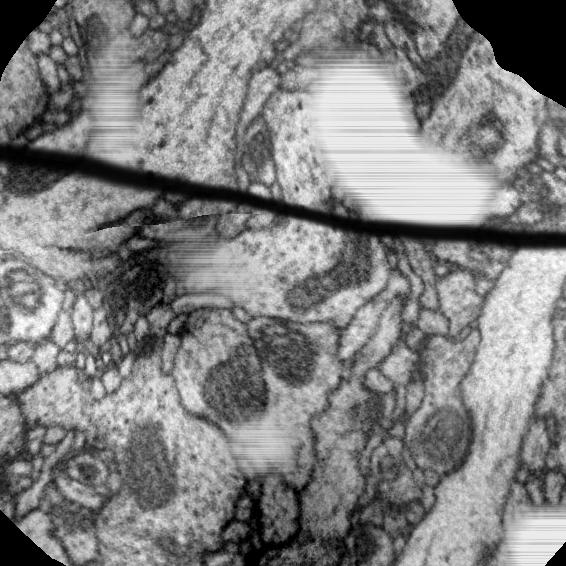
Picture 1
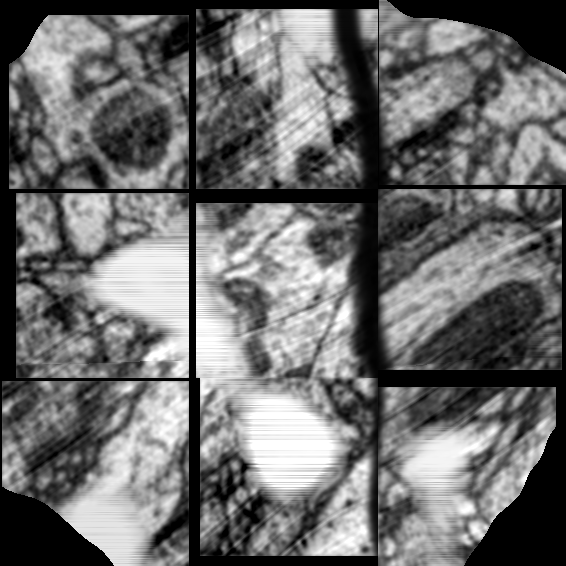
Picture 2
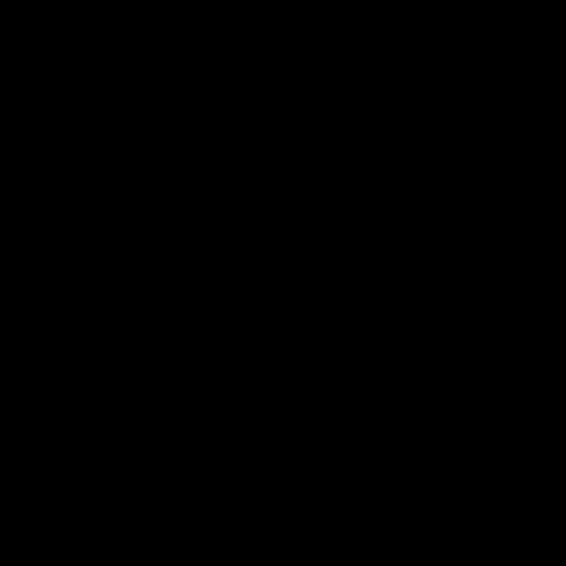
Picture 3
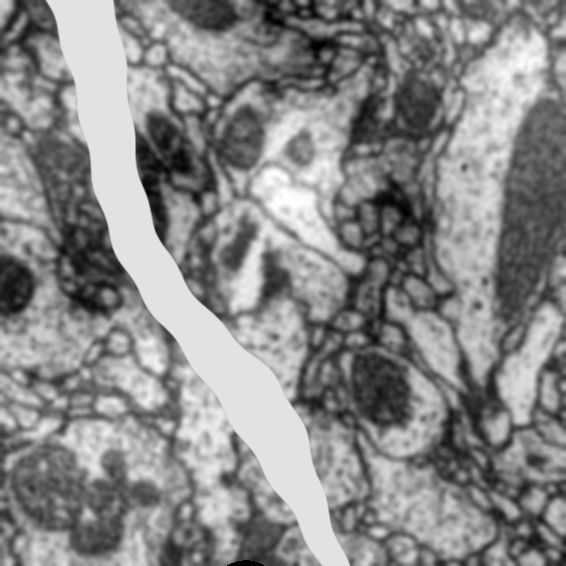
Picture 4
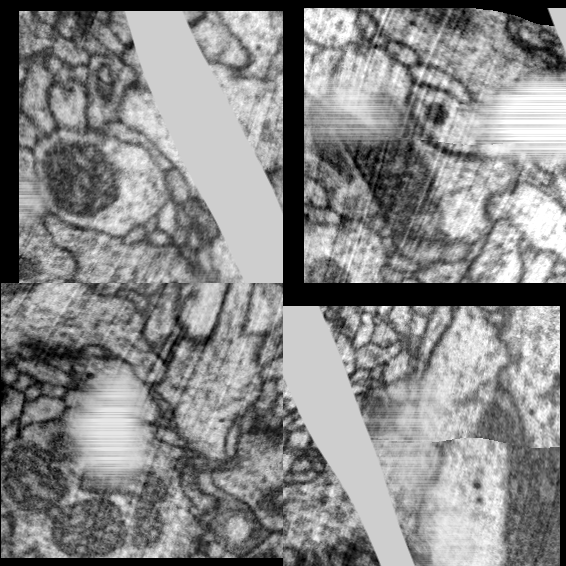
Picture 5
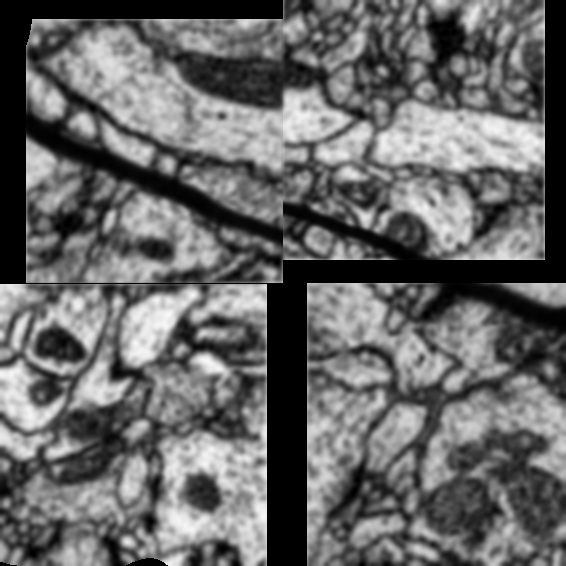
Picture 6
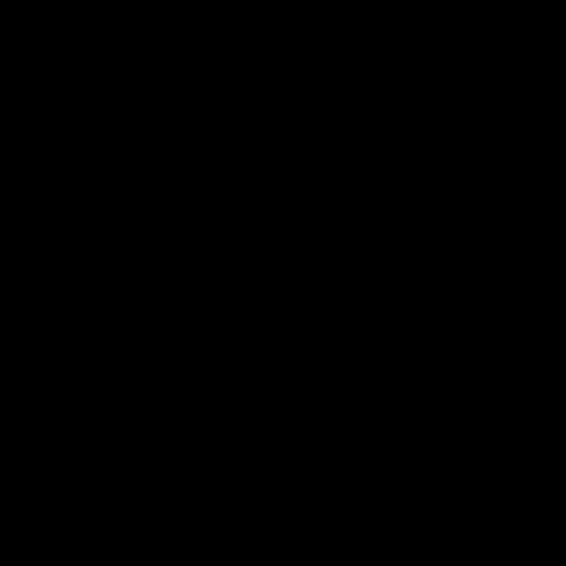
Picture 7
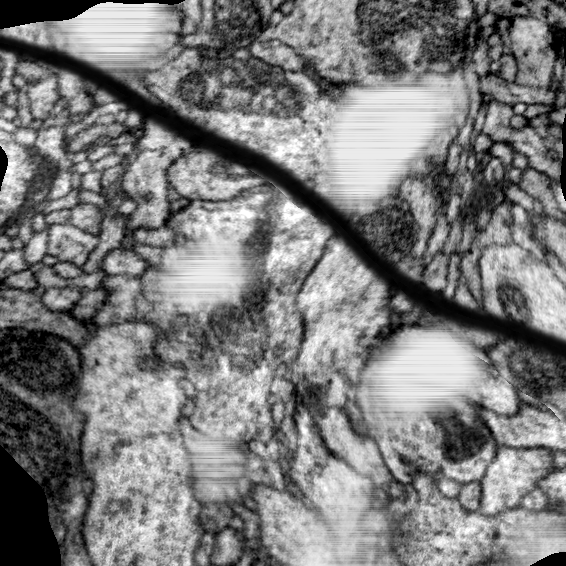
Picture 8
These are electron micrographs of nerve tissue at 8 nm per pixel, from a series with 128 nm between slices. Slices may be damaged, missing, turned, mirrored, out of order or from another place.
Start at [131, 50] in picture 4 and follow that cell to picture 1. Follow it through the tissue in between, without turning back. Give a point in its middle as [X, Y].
[278, 510]

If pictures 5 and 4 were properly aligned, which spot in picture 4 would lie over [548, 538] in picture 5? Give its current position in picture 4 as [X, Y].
[547, 194]

